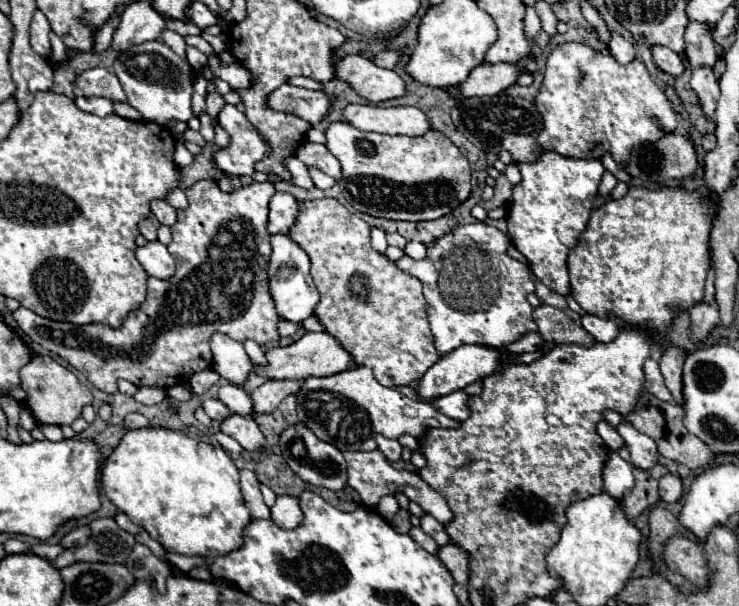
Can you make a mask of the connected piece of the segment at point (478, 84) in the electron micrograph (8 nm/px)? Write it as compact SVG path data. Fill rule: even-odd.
M484 63L478 65L470 77L454 91L456 97L466 99L472 95L488 95L494 97L502 93L506 87L514 85L516 79L522 75L522 67L510 63Z

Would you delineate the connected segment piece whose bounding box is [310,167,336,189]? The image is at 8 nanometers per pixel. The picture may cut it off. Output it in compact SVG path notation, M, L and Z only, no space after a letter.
M310 169L310 175L312 175L312 179L314 179L314 183L316 183L316 187L320 187L320 189L330 189L336 181L332 179L332 177L328 177L328 175L324 175L320 169Z

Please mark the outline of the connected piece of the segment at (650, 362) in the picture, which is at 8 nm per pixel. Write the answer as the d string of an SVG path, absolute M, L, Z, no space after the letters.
M646 359L644 363L644 375L646 375L646 381L644 381L644 389L654 395L656 399L660 401L666 401L666 403L674 403L674 397L670 395L670 391L666 389L664 381L662 381L662 373L658 369L658 363L654 359Z

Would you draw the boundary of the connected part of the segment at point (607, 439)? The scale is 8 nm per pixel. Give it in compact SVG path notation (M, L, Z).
M600 421L600 423L598 423L598 435L604 439L604 443L606 443L612 451L618 451L620 447L624 447L624 441L622 441L622 437L618 435L616 427L608 425L606 421Z

